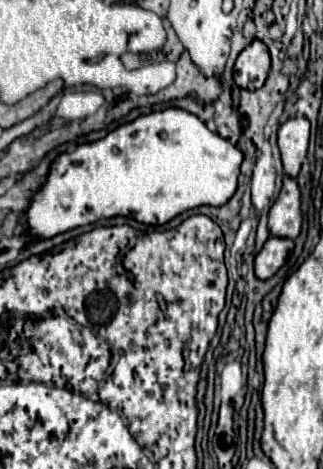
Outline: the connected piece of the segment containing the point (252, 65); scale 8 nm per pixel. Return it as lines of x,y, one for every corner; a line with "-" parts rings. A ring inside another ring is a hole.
256,39
238,55
234,65
234,81
242,89
256,91
264,85
268,71
270,71
268,47

